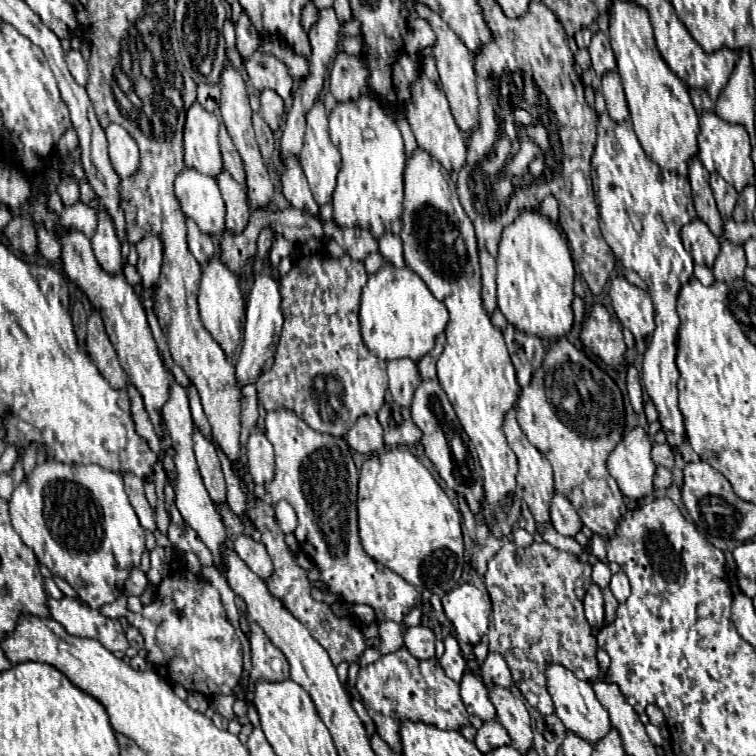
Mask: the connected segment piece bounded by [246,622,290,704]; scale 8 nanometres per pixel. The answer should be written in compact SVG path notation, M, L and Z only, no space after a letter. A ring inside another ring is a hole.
M250 622L250 648L252 648L252 670L248 678L246 700L252 704L254 688L258 682L282 682L288 680L288 660L286 656L264 636L258 624Z

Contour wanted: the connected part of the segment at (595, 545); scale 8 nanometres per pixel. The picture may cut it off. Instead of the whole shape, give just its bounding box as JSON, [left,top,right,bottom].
[592,536,608,564]

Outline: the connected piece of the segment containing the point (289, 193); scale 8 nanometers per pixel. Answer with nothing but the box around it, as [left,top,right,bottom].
[280,158,318,216]

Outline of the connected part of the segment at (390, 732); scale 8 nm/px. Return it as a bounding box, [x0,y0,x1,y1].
[356,646,470,754]

